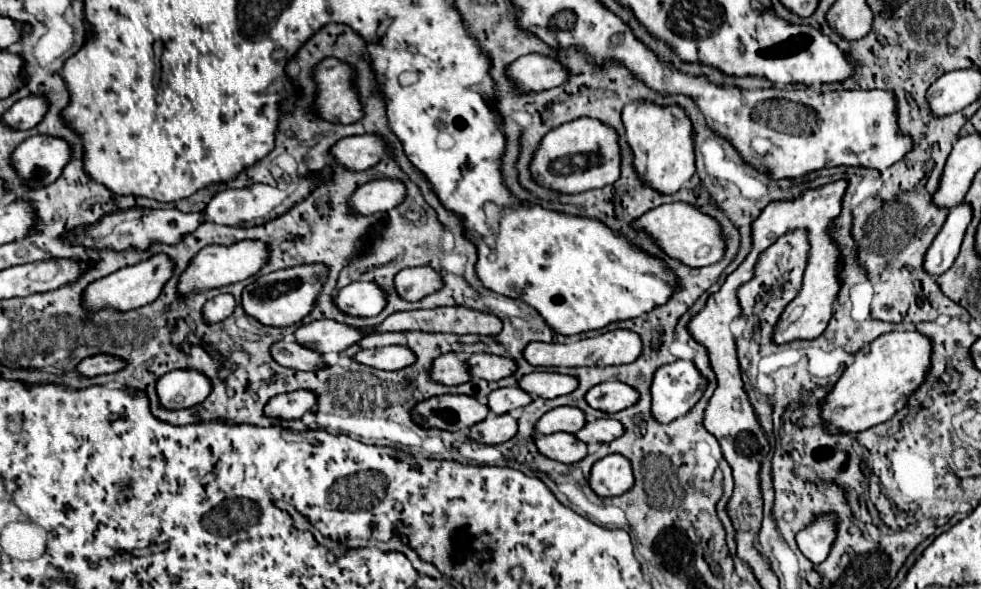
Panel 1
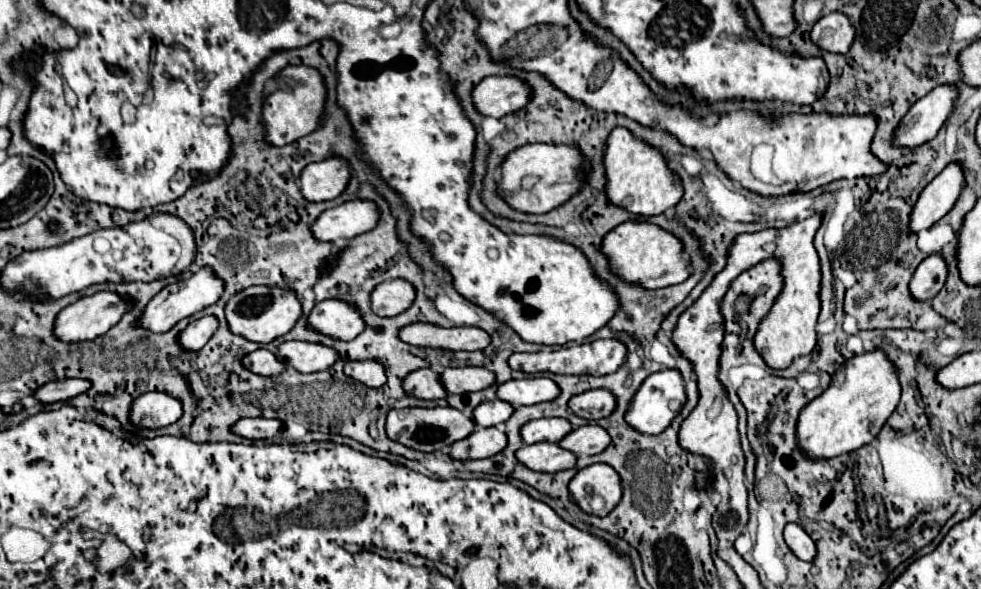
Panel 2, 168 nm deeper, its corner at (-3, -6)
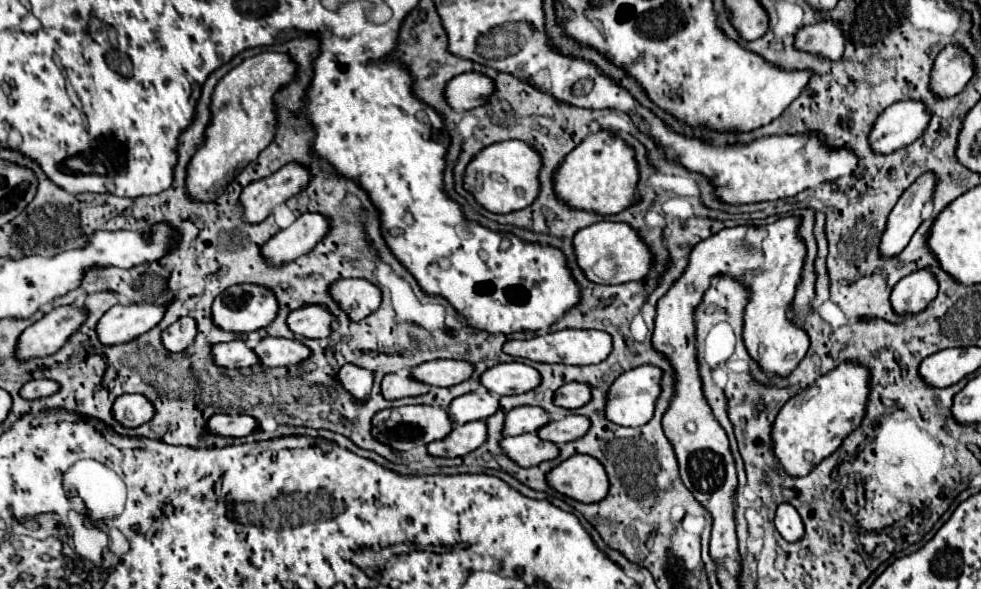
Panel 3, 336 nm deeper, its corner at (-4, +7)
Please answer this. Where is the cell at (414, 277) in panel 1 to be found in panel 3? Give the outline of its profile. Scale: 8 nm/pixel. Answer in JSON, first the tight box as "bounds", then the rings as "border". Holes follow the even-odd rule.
{"bounds":[329,278,381,322],"border":[[[363,278],[335,280],[335,284],[329,288],[329,296],[339,304],[351,322],[363,320],[381,304],[379,288]]]}

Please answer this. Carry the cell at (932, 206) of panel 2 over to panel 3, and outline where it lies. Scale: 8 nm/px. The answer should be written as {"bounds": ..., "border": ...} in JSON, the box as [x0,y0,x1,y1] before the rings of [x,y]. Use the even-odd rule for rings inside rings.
{"bounds":[879,172,935,258],"border":[[[931,172],[919,176],[899,198],[895,208],[891,210],[887,218],[887,228],[881,236],[879,244],[879,256],[891,258],[903,252],[903,248],[909,244],[913,232],[919,228],[921,220],[921,208],[931,202],[935,188],[935,176]]]}

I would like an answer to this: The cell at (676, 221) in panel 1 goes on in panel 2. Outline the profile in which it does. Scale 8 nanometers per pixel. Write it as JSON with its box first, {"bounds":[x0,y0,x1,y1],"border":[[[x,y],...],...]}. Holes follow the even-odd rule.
{"bounds":[602,221,690,289],"border":[[[626,221],[612,229],[604,241],[602,251],[608,255],[612,269],[630,283],[642,283],[648,289],[660,289],[674,283],[682,283],[690,277],[690,259],[684,257],[684,243],[674,233],[648,223]]]}

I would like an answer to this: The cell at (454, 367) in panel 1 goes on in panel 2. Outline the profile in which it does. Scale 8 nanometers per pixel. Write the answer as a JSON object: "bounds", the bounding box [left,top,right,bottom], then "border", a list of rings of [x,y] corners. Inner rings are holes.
{"bounds":[404,367,446,399],"border":[[[432,367],[418,369],[404,379],[404,389],[408,395],[418,399],[442,399],[446,397],[446,387],[438,381],[438,373]]]}

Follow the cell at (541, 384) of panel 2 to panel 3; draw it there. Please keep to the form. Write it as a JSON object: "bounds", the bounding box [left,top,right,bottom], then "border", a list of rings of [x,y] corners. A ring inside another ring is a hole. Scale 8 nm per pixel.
{"bounds":[479,362,541,396],"border":[[[507,362],[507,364],[495,364],[487,372],[483,372],[479,380],[489,392],[497,396],[509,396],[509,394],[523,394],[537,388],[541,376],[535,368],[527,364]]]}

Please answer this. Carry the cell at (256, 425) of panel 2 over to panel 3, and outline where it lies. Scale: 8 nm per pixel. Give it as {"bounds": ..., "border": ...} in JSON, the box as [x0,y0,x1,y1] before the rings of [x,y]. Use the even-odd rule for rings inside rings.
{"bounds":[207,414,257,438],"border":[[[219,414],[219,416],[211,416],[211,420],[207,420],[207,432],[209,434],[217,434],[217,436],[231,436],[231,438],[241,438],[251,434],[257,428],[257,420],[245,414],[239,416],[227,416],[227,414]]]}

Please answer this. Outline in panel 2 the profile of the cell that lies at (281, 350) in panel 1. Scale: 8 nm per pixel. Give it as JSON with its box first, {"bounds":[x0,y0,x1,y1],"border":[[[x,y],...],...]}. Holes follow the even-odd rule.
{"bounds":[242,349,288,377],"border":[[[258,349],[258,351],[250,353],[250,355],[246,355],[242,359],[242,363],[250,371],[254,371],[258,375],[264,375],[264,377],[276,377],[276,375],[280,375],[280,373],[284,373],[288,369],[286,361],[282,361],[276,353],[268,351],[268,349]]]}

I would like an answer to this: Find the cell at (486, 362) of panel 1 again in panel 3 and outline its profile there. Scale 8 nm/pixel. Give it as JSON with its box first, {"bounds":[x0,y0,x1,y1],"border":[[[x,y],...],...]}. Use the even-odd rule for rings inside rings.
{"bounds":[411,360,473,386],"border":[[[431,360],[419,364],[411,370],[411,378],[429,386],[453,386],[467,380],[473,372],[473,366],[463,360]]]}

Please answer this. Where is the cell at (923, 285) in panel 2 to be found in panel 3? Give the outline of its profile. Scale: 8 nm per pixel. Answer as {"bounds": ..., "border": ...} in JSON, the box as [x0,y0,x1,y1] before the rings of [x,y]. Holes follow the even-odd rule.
{"bounds":[891,270,937,314],"border":[[[917,270],[899,280],[891,292],[891,308],[899,314],[919,314],[937,296],[937,282],[929,270]]]}

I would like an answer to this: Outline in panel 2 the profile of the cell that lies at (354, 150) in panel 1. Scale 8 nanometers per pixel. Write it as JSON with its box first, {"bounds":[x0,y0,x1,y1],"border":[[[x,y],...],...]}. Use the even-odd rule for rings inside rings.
{"bounds":[302,157,352,201],"border":[[[328,157],[326,161],[310,163],[302,179],[302,195],[308,201],[328,201],[338,197],[352,177],[350,163],[344,157]]]}

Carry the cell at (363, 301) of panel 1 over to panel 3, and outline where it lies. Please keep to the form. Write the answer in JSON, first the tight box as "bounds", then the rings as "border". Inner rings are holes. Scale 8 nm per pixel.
{"bounds":[287,304,333,338],"border":[[[319,304],[303,306],[287,316],[287,326],[291,332],[303,338],[327,338],[331,334],[331,322],[333,316]]]}

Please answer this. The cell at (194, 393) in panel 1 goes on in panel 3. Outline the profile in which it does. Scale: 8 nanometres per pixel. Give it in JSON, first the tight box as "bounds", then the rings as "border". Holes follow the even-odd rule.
{"bounds":[111,394,155,428],"border":[[[123,394],[115,400],[111,408],[113,418],[125,428],[137,428],[153,418],[155,408],[141,394]]]}

